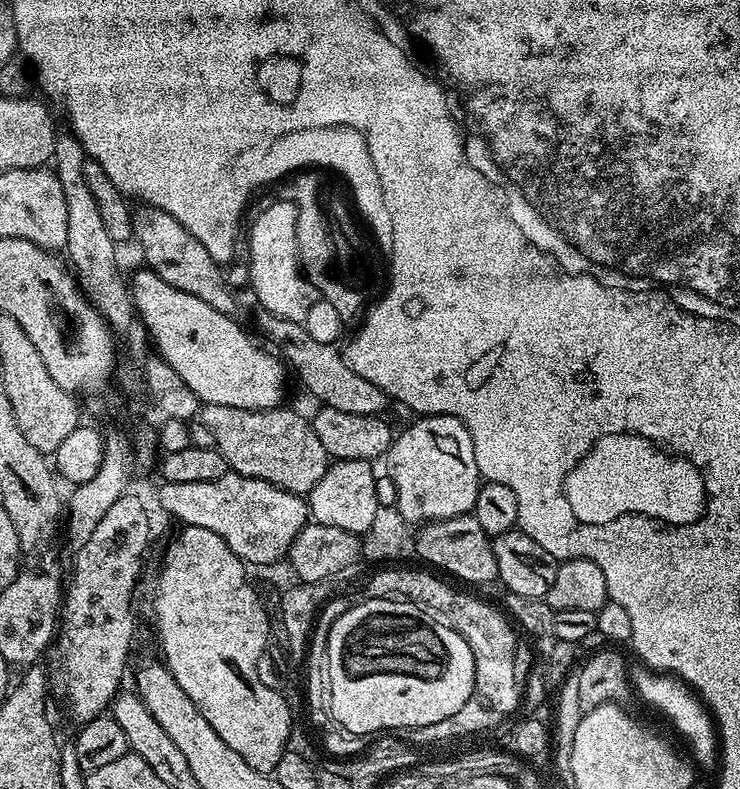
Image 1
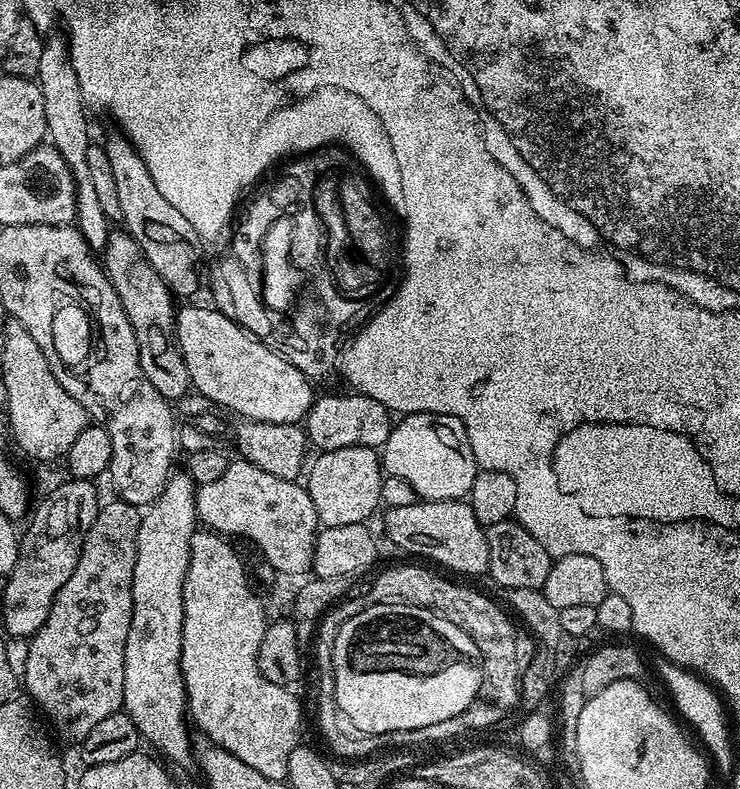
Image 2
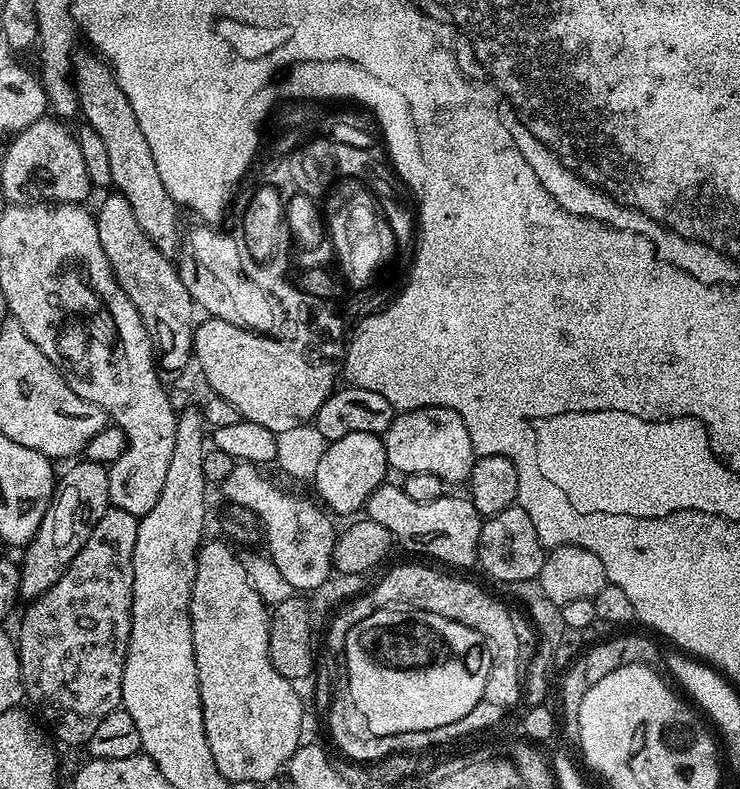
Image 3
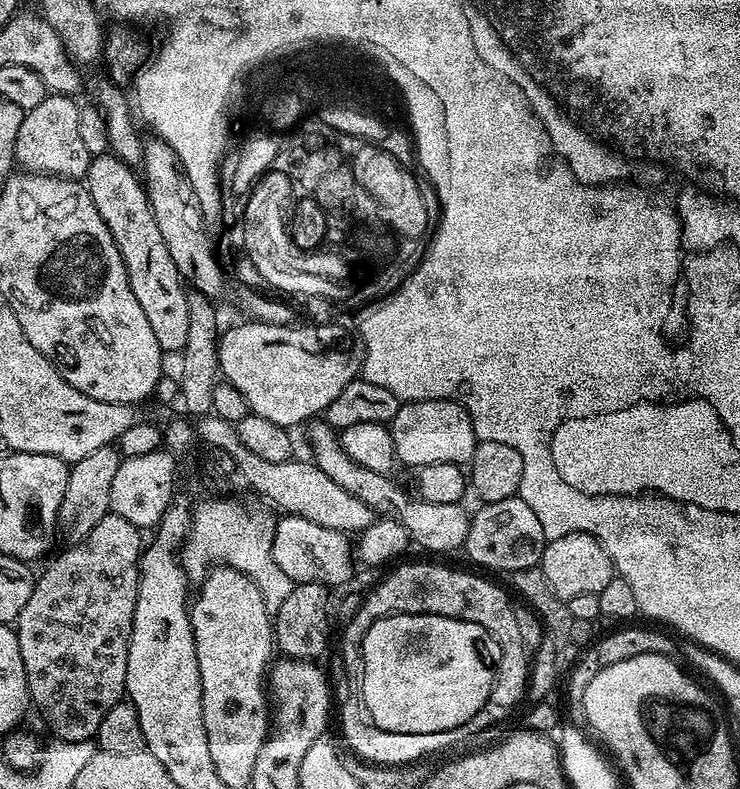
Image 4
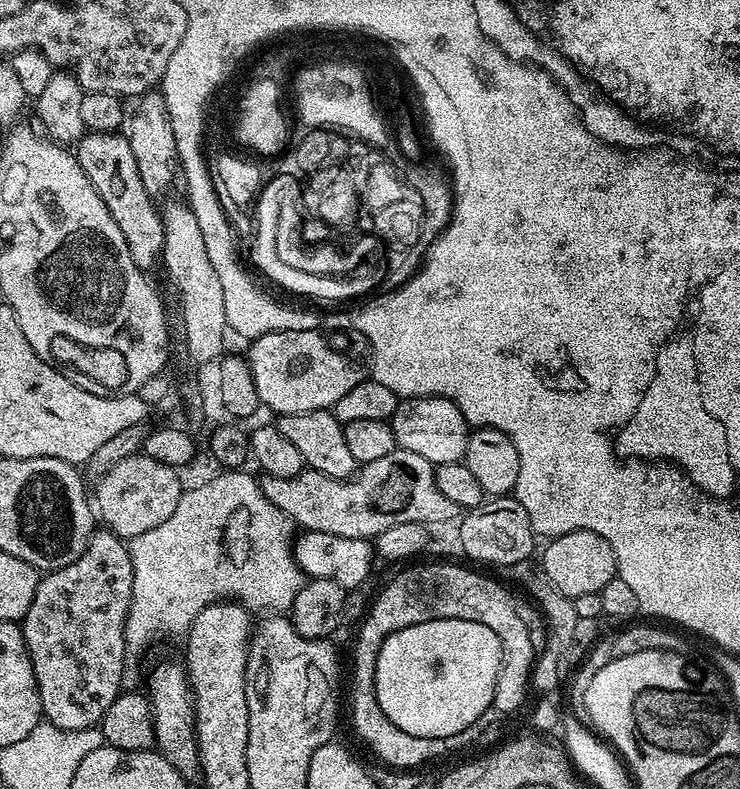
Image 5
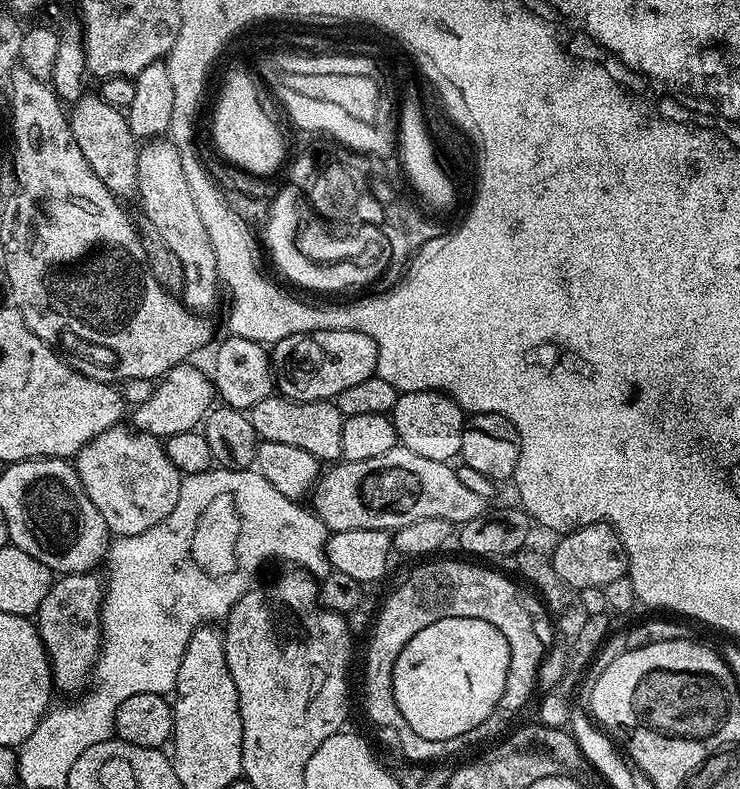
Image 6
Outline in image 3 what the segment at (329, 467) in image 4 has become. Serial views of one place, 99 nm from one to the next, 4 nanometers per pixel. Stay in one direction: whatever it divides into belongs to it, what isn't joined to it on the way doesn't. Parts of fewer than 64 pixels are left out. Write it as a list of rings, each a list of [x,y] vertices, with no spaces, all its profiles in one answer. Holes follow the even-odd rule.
[[[392,483],[380,484],[378,490],[368,496],[363,506],[367,519],[378,522],[378,526],[386,526],[393,541],[408,552],[417,552],[420,555],[417,557],[433,556],[441,560],[436,562],[456,570],[464,570],[460,568],[468,568],[471,564],[473,567],[477,563],[482,517],[467,495],[446,494],[434,502],[414,502],[414,498],[409,498],[399,483]]]

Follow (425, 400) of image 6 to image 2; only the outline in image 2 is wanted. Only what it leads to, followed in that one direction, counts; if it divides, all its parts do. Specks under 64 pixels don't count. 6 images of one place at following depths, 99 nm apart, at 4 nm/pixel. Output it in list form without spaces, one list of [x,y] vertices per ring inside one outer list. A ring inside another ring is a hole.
[[[409,412],[395,421],[390,438],[382,449],[382,468],[387,475],[406,478],[420,500],[464,500],[474,486],[478,471],[474,450],[462,422],[450,414],[433,412]]]

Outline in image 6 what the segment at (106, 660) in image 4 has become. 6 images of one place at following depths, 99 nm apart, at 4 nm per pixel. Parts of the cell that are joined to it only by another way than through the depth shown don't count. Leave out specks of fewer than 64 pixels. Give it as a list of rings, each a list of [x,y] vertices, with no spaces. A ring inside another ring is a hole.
[[[95,571],[90,572],[70,572],[64,575],[61,575],[59,578],[53,579],[50,590],[46,594],[46,598],[42,598],[42,606],[39,610],[36,611],[34,617],[34,623],[38,634],[42,638],[42,646],[46,650],[48,655],[48,661],[52,667],[52,683],[54,685],[55,691],[60,692],[76,692],[72,694],[80,694],[89,687],[90,681],[93,679],[95,670],[96,670],[96,659],[100,657],[100,645],[102,643],[102,637],[100,635],[100,608],[104,604],[104,589],[106,587],[106,580],[103,575],[96,576]]]

